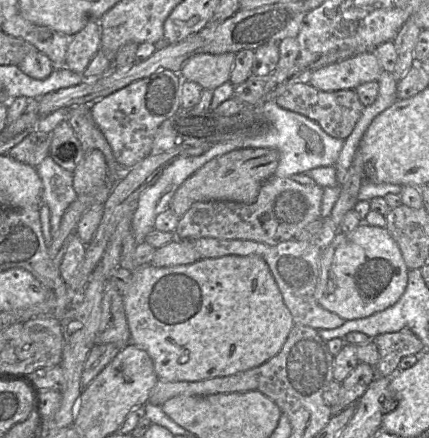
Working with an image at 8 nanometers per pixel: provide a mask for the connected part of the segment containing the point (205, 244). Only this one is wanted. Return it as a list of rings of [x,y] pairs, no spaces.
[[[331,217],[323,219],[323,224],[319,232],[310,240],[307,241],[296,241],[295,239],[290,239],[284,241],[277,245],[267,245],[260,242],[255,242],[252,240],[240,240],[240,239],[216,239],[216,238],[198,238],[198,239],[182,239],[191,240],[196,251],[199,253],[200,258],[219,258],[225,255],[258,255],[260,256],[268,265],[269,270],[282,294],[283,301],[292,315],[294,324],[304,325],[316,330],[320,329],[335,329],[342,326],[345,322],[344,319],[332,313],[318,304],[315,299],[315,289],[317,284],[317,279],[319,275],[319,265],[320,259],[325,251],[325,249],[331,244],[335,235],[337,234],[337,227]]]

